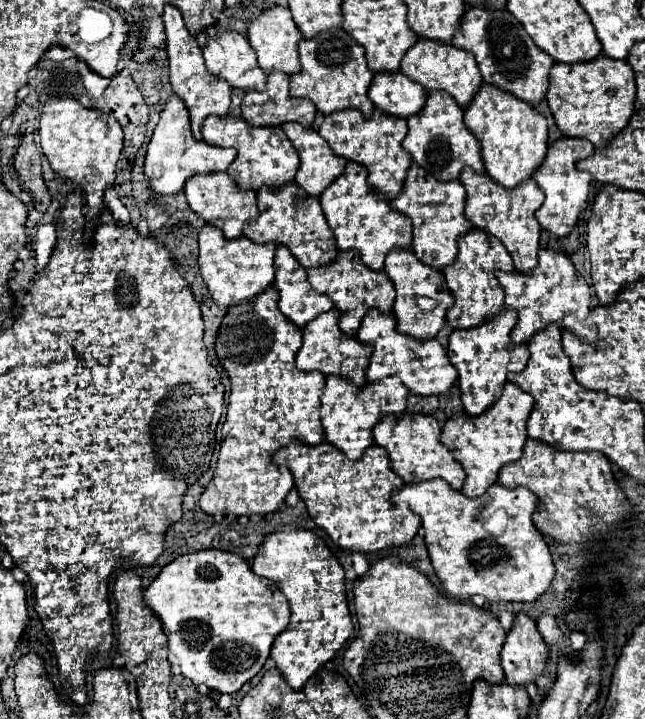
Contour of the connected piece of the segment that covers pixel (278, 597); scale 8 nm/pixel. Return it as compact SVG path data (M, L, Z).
M202 550L178 556L146 588L144 600L160 618L168 636L168 662L174 674L182 674L194 684L206 684L210 690L234 694L252 680L270 656L274 638L288 626L290 610L284 594L274 582L256 576L248 562L238 554L224 550Z

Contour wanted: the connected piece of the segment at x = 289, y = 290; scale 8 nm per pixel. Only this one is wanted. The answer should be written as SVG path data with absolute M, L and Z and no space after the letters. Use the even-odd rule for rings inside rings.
M278 246L274 256L274 268L274 288L280 294L280 312L294 326L304 328L318 314L334 308L334 304L326 296L312 290L310 282L306 280L306 270L300 266L300 262L296 262L296 258L292 258L286 246Z

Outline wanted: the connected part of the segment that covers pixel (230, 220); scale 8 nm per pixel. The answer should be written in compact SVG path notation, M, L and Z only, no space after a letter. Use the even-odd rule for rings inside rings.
M196 174L196 178L190 178L186 182L184 194L186 194L190 208L206 224L220 228L226 238L240 238L244 226L250 222L256 222L256 218L258 218L256 194L244 194L242 190L236 190L236 186L232 186L232 178L228 178L228 174Z

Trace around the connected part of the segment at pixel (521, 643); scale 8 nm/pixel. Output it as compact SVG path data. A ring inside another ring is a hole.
M518 614L512 630L500 652L500 662L506 674L506 684L528 686L546 670L550 654L536 628L536 622L526 614Z

